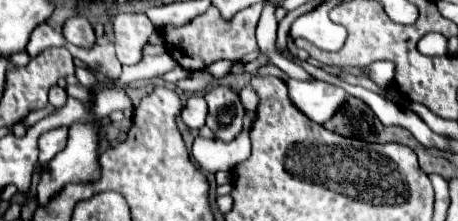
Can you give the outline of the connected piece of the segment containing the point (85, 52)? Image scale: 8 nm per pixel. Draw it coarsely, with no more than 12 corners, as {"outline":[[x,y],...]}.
{"outline":[[111,43],[73,47],[85,65],[119,79],[121,63]]}

